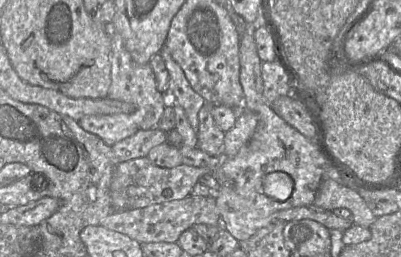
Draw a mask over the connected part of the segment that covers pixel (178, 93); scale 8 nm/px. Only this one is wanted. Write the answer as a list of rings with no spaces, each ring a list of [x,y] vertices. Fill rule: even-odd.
[[[165,46],[160,50],[160,54],[165,62],[170,75],[170,88],[167,93],[169,102],[175,102],[185,110],[187,119],[198,132],[198,114],[202,106],[206,103],[204,98],[196,93],[188,82],[182,68],[173,59],[169,49]]]

